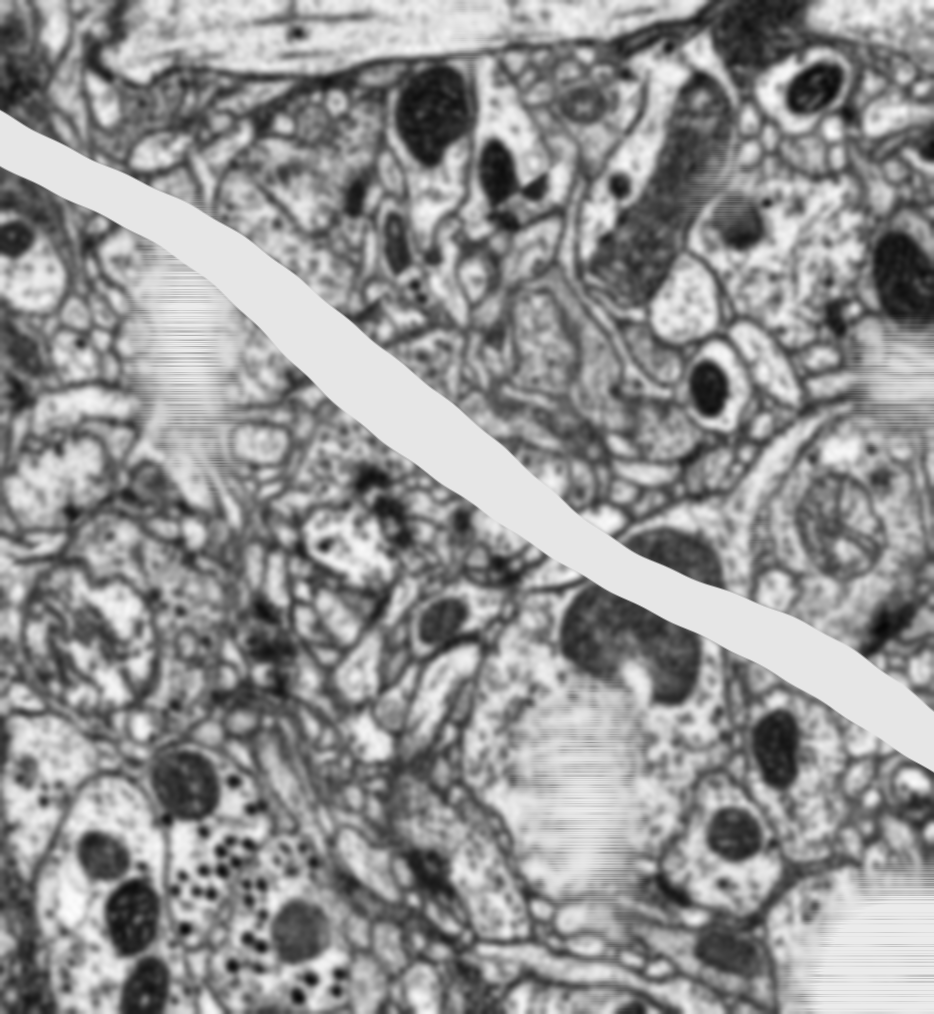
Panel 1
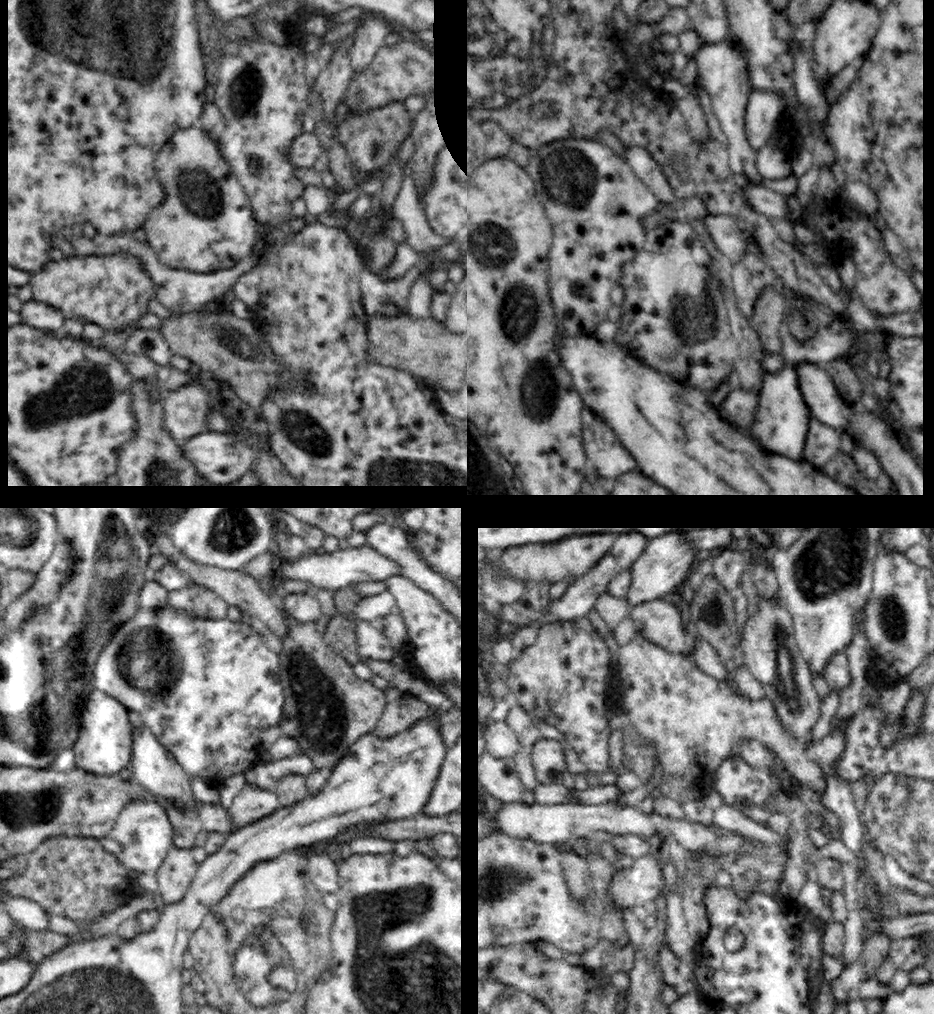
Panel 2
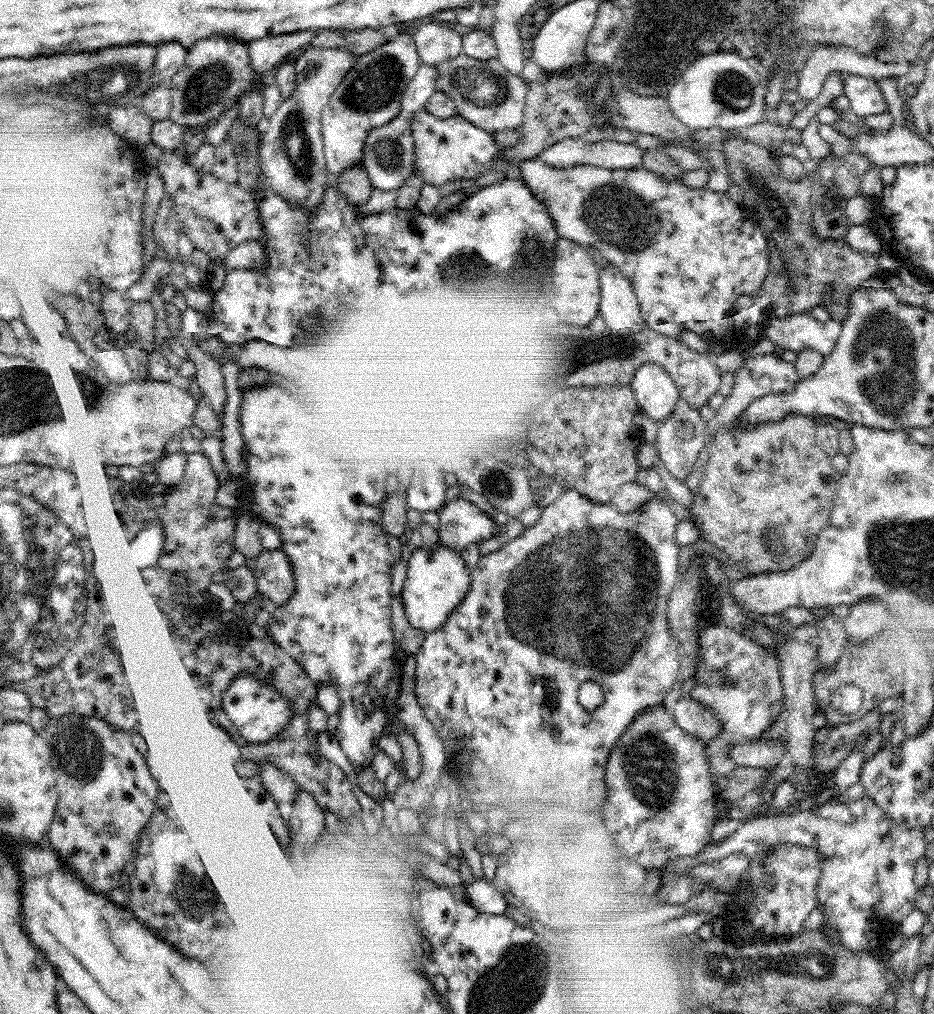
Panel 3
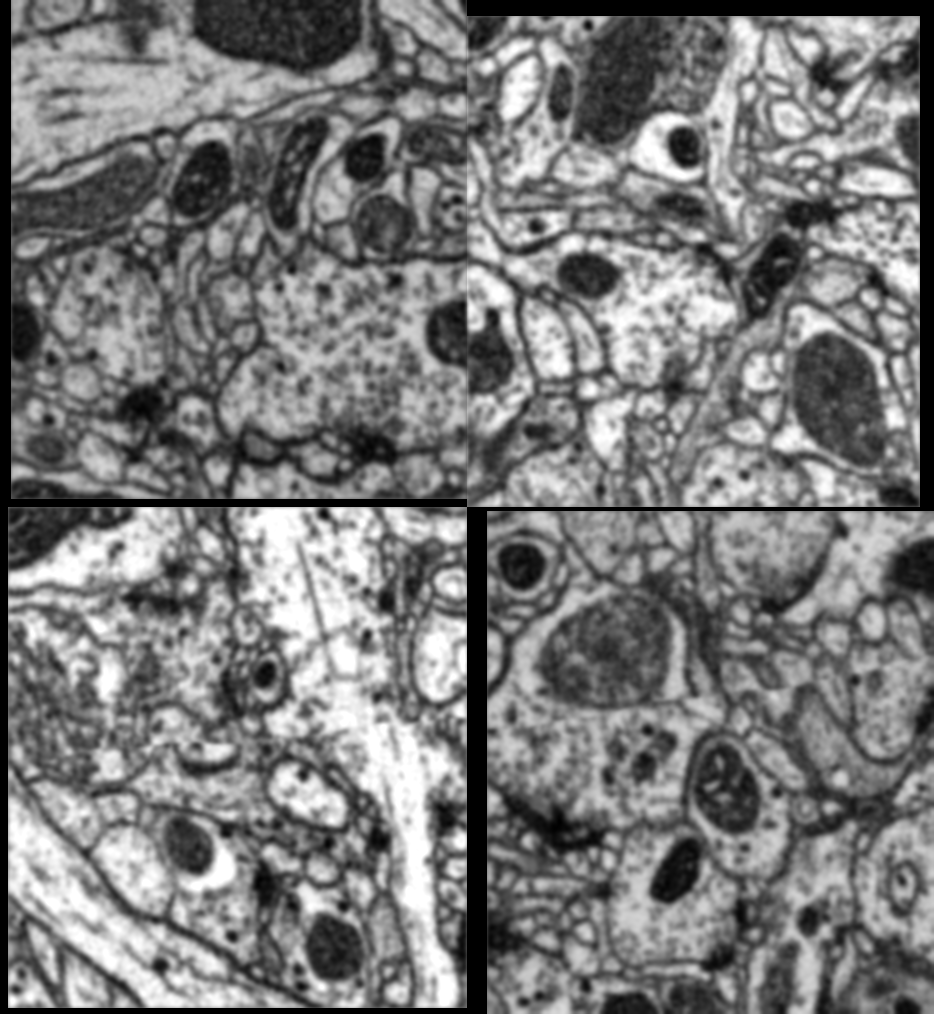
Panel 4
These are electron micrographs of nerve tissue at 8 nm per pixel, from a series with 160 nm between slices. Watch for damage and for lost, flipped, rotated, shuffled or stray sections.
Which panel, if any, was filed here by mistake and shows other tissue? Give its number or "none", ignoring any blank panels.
none

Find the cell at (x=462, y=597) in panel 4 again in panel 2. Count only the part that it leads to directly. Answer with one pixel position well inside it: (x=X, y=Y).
(x=923, y=1004)

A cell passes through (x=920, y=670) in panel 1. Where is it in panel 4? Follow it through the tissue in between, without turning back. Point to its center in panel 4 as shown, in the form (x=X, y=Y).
(x=872, y=622)

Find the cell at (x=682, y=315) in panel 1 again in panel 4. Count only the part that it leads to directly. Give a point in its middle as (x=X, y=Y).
(x=550, y=342)

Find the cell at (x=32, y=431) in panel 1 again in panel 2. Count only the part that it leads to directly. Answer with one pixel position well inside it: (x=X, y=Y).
(x=556, y=823)

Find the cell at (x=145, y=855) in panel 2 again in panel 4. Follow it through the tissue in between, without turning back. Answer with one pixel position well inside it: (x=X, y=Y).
(x=605, y=421)

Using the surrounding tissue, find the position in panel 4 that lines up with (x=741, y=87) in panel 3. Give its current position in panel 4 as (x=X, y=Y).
(x=689, y=138)

